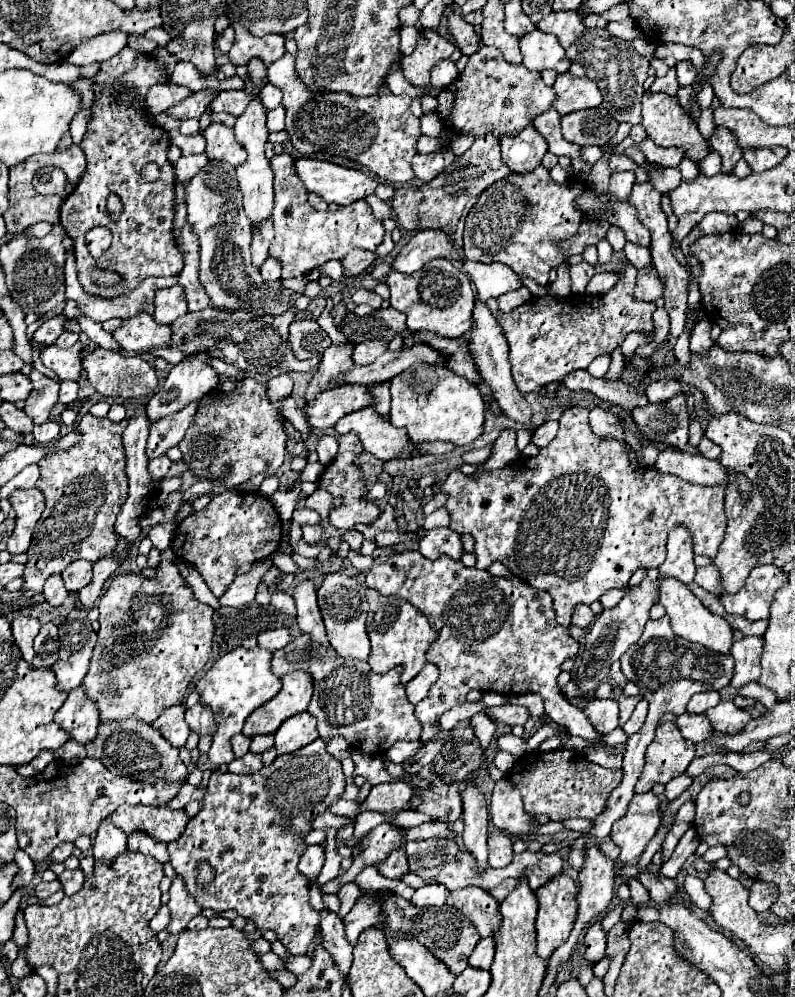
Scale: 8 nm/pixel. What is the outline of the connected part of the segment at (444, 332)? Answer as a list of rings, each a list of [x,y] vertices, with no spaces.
[[[436,258],[430,260],[420,272],[404,276],[402,272],[392,272],[386,276],[390,286],[390,304],[392,308],[408,316],[406,324],[412,332],[428,330],[444,338],[460,338],[472,328],[472,308],[474,308],[474,290],[466,274],[460,272],[450,260]]]

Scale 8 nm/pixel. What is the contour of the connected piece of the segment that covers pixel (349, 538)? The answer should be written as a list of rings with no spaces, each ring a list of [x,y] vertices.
[[[350,530],[350,532],[346,532],[344,534],[344,540],[350,544],[350,548],[354,550],[354,552],[358,552],[358,554],[362,554],[360,552],[360,548],[362,548],[362,542],[364,542],[364,536],[358,532],[358,530]]]

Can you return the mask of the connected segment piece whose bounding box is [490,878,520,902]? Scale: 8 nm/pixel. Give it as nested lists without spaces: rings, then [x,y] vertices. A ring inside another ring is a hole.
[[[506,878],[506,880],[502,880],[496,888],[492,888],[492,890],[490,890],[490,894],[492,894],[498,902],[502,902],[502,900],[504,900],[504,898],[506,898],[514,888],[516,888],[516,884],[518,884],[518,882],[520,882],[518,878]]]

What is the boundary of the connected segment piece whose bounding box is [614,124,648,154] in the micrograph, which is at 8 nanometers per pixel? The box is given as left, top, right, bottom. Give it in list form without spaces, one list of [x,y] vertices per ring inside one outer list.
[[[641,124],[632,126],[629,135],[615,148],[614,153],[620,154],[623,152],[623,149],[627,149],[633,144],[641,142],[646,138],[648,138],[648,135]]]

